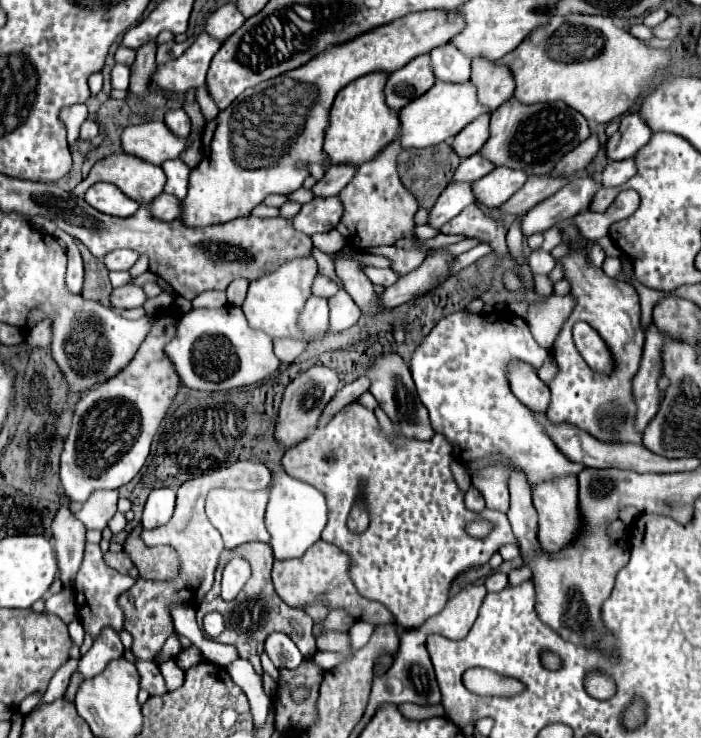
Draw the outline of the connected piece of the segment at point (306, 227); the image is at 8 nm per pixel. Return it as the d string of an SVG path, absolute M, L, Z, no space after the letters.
M315 197L311 203L305 203L301 211L293 217L293 227L305 235L327 233L337 227L341 215L343 207L339 197L325 197L325 199Z

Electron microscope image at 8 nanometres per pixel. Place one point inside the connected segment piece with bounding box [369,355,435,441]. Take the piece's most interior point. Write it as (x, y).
(391, 384)

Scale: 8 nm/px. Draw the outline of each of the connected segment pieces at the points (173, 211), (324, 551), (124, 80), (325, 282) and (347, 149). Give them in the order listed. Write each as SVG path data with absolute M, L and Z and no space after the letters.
M161 193L151 205L147 205L149 211L155 217L161 217L163 221L173 221L181 215L181 201L175 195L169 193Z
M317 541L299 559L275 561L273 585L275 585L277 595L287 605L297 607L297 609L301 609L305 603L311 603L315 599L323 599L329 603L329 609L343 607L357 621L367 621L367 623L375 623L375 625L385 625L385 623L393 621L393 615L387 611L385 605L359 595L353 581L349 579L349 557L343 551L339 551L339 547L325 543L325 541Z
M115 63L113 71L111 71L111 85L113 85L113 89L127 89L129 87L129 77L131 77L131 69L127 65Z
M317 275L311 285L311 295L317 295L317 297L333 297L337 291L339 291L337 285L323 275Z
M371 73L351 81L343 87L329 113L329 125L325 129L323 153L333 165L361 165L379 155L399 135L399 115L385 103L383 87L387 77L383 73Z

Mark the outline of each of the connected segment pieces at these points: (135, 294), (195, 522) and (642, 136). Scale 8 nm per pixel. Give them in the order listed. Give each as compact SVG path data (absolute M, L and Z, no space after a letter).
M123 285L111 291L109 303L113 309L131 309L131 307L141 307L147 301L143 289L139 285Z
M237 461L231 467L219 467L219 469L212 469L209 473L201 473L195 479L189 479L179 487L177 505L175 505L175 513L173 513L171 521L157 529L141 531L141 541L169 545L175 549L175 553L181 561L181 569L175 579L167 579L167 581L141 579L137 573L137 567L133 563L129 563L129 557L125 551L119 551L119 553L107 551L105 553L105 563L111 569L135 579L135 585L131 589L127 589L125 593L121 593L117 603L125 613L123 625L133 637L131 653L135 655L135 665L141 675L141 689L145 689L149 695L167 693L165 681L161 677L161 671L159 671L159 665L155 659L157 659L165 639L173 633L173 619L169 615L169 607L171 605L193 605L193 607L201 605L201 599L205 599L205 595L213 587L213 571L217 567L221 551L225 549L221 533L211 525L211 521L205 515L207 491L211 487L241 487L241 489L255 491L255 489L265 489L269 485L269 481L271 481L271 473L267 471L267 467L263 463Z
M629 113L621 119L619 131L609 137L605 145L605 155L611 161L623 161L633 157L651 139L651 129L639 117L639 113Z

